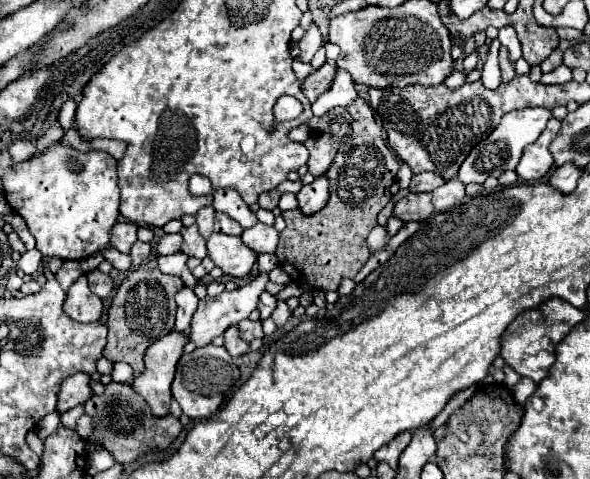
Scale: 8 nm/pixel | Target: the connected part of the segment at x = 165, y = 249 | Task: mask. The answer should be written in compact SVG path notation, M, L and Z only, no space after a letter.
M179 233L163 235L163 237L159 239L157 247L155 247L155 253L157 253L157 255L173 255L173 253L177 253L177 251L181 249L181 243L183 243L183 239L181 239Z

